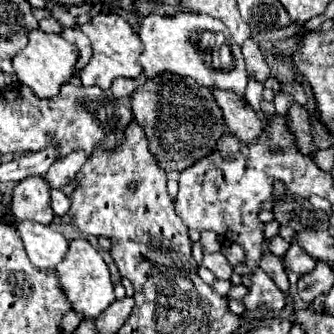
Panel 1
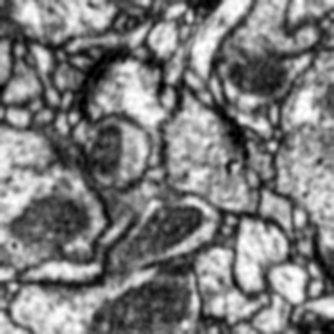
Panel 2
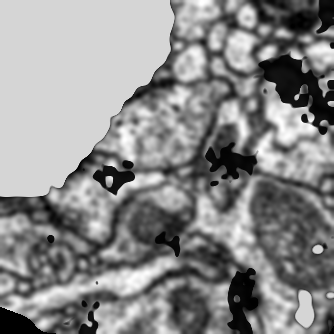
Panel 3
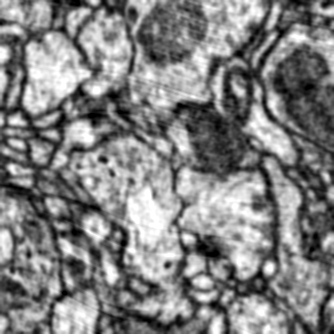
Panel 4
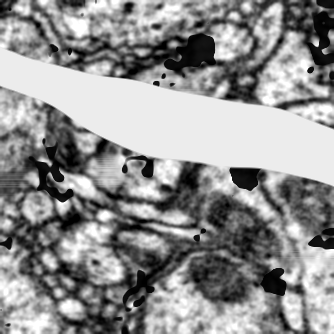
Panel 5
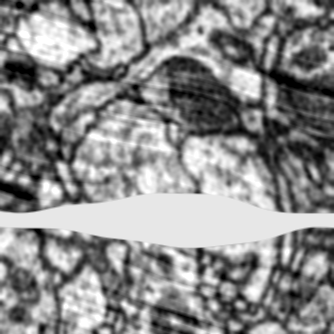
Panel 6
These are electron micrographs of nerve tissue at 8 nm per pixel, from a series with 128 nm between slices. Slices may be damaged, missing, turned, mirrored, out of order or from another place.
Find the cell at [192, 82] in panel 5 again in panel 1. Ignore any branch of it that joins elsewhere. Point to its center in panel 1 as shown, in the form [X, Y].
[176, 317]

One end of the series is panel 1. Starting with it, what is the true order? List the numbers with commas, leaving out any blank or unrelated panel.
1, 6, 4, 3, 2, 5

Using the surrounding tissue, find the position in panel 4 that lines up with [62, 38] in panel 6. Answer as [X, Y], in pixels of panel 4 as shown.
[60, 65]

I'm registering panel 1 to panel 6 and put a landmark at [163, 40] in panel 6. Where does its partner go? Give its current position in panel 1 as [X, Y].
[159, 57]

